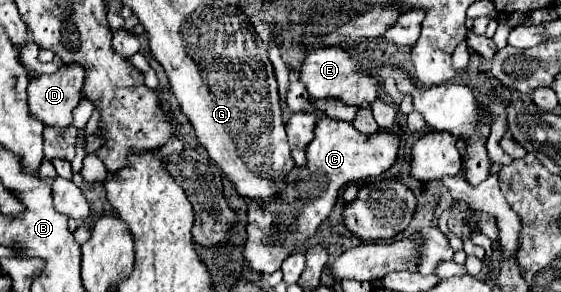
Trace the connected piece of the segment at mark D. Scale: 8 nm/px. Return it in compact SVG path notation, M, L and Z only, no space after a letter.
M62 65L52 75L40 75L36 79L30 79L30 85L28 85L30 115L42 121L46 127L66 129L72 123L72 109L82 99L82 93L80 93L82 83L84 83L84 69L80 69L80 65Z

